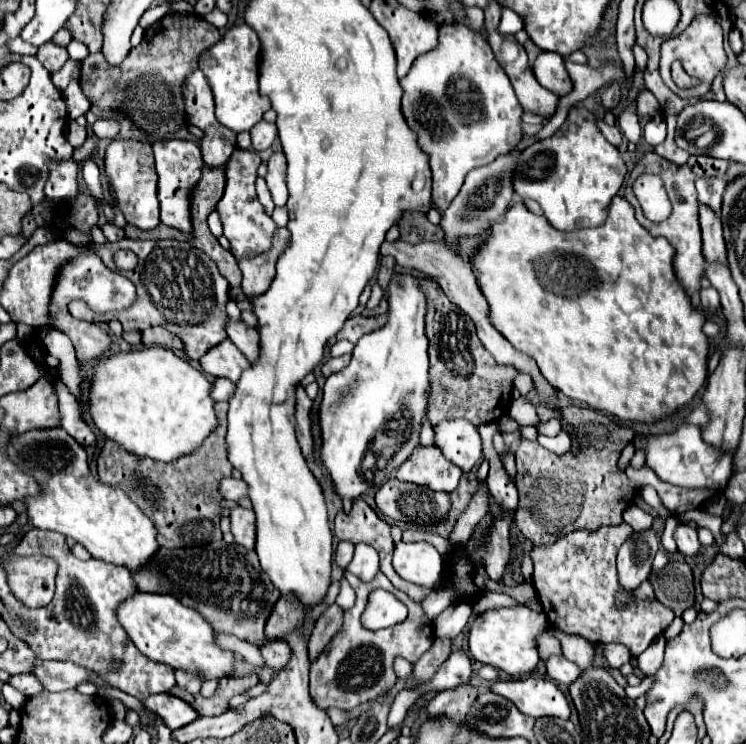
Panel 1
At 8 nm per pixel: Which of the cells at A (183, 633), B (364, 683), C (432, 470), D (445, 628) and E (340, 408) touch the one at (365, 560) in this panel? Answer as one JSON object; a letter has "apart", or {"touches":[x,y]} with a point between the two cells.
{"A":"apart","B":{"touches":[360,578]},"C":"apart","D":"apart","E":"apart"}

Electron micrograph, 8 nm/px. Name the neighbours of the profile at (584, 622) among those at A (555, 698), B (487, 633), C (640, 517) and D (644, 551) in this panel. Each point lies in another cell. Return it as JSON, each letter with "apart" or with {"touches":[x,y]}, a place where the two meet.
{"A":"apart","B":{"touches":[547,617]},"C":{"touches":[629,525]},"D":{"touches":[615,561]}}

